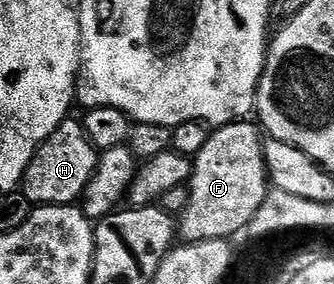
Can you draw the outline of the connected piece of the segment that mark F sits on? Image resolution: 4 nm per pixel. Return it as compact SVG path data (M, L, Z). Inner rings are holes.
M234 122L222 124L216 130L210 131L207 138L207 146L199 150L199 154L193 160L193 175L187 185L189 190L189 202L187 210L180 213L179 232L185 235L189 242L198 240L223 240L233 238L236 232L244 233L256 211L264 205L265 196L268 195L271 185L269 172L265 168L265 145L263 132L256 123Z

